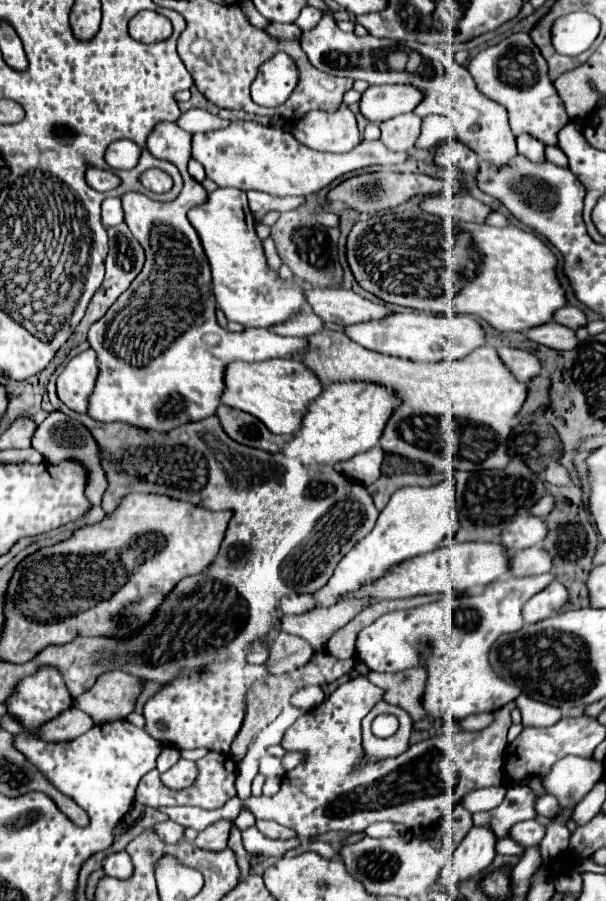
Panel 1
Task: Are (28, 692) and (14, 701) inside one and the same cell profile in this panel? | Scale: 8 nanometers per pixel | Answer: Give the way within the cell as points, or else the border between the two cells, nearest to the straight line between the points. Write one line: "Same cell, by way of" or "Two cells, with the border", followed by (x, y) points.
Same cell, by way of (21, 695)

